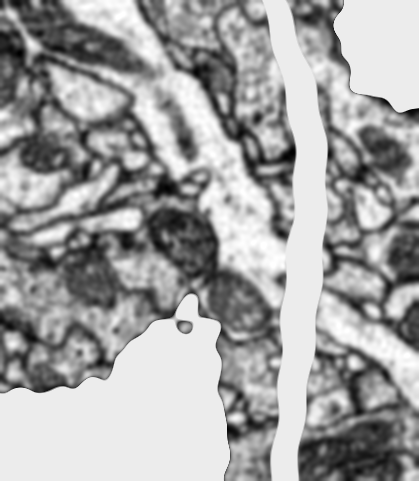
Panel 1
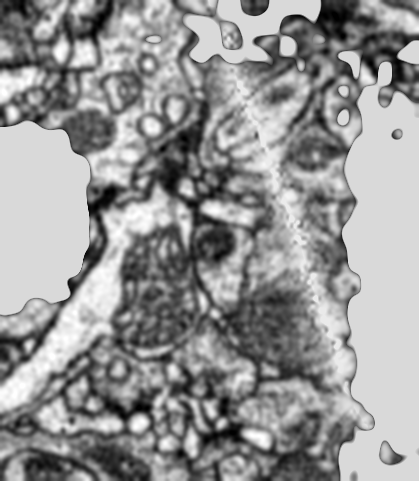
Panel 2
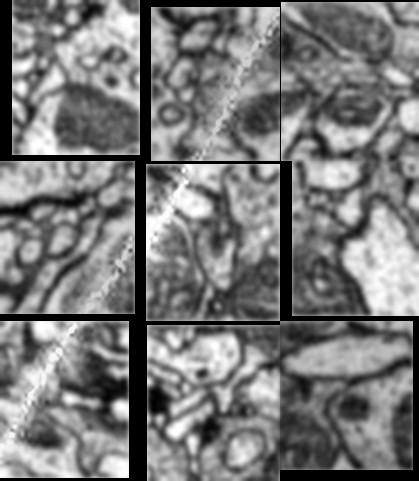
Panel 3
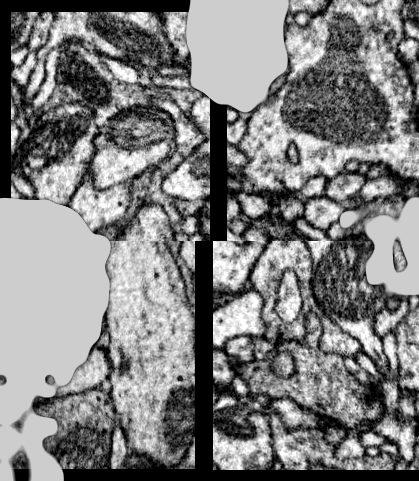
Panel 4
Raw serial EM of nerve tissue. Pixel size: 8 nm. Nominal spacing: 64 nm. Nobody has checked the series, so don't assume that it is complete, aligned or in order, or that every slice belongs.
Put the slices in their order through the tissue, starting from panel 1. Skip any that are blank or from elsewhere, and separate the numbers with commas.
1, 2, 3, 4

